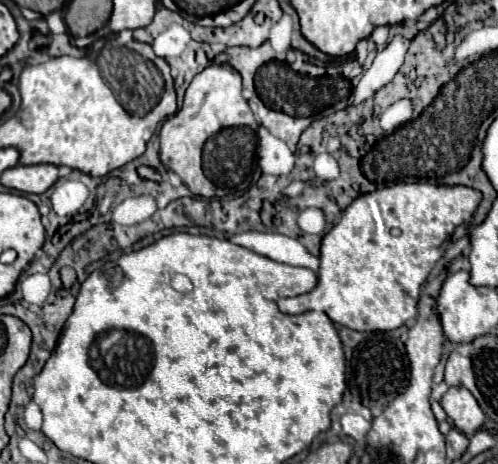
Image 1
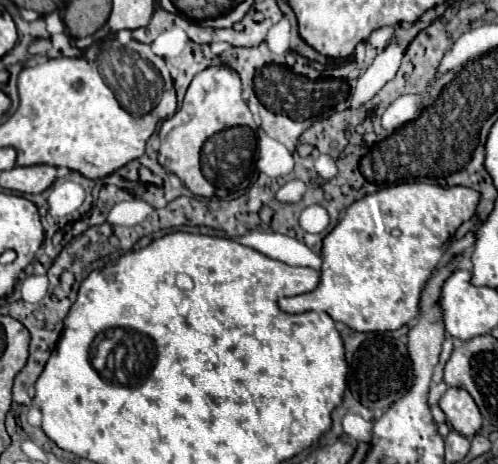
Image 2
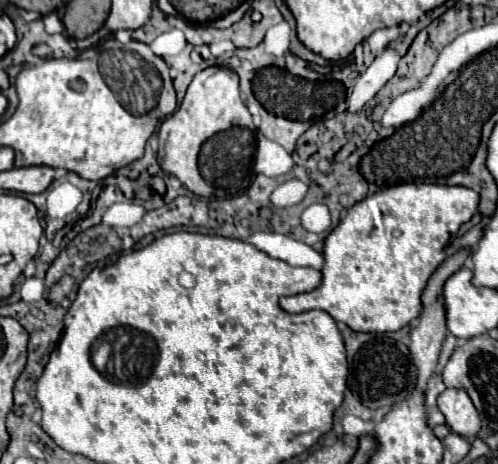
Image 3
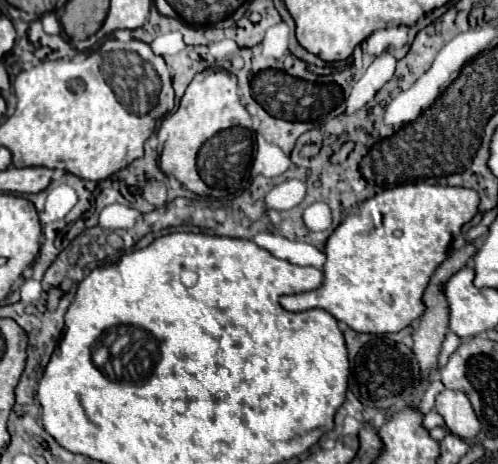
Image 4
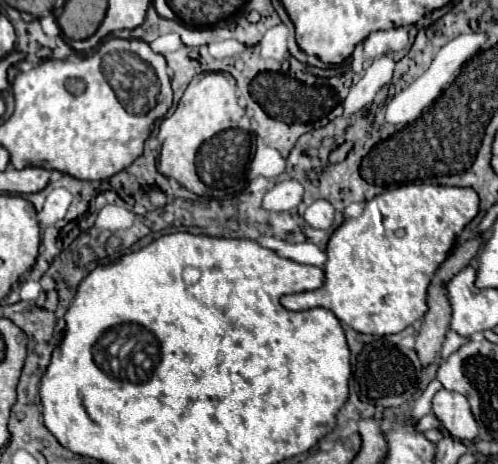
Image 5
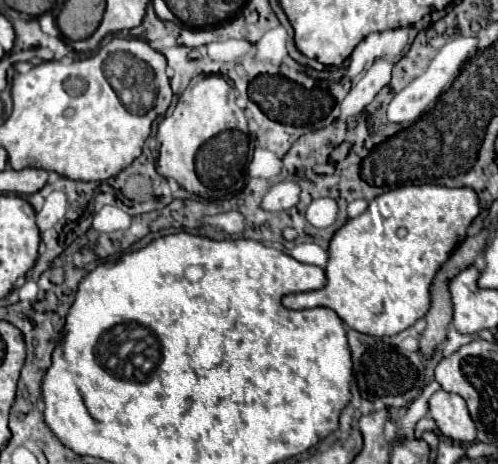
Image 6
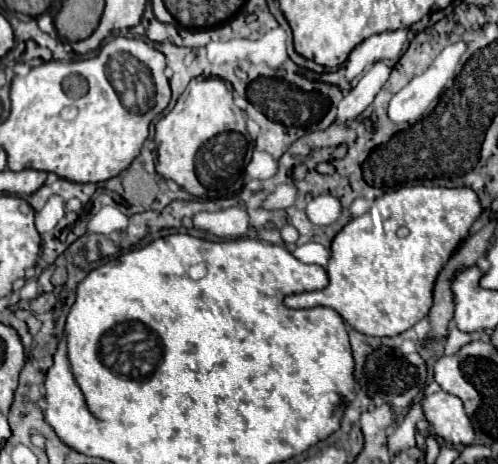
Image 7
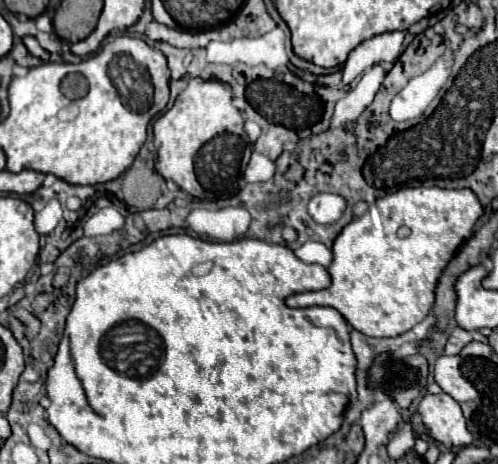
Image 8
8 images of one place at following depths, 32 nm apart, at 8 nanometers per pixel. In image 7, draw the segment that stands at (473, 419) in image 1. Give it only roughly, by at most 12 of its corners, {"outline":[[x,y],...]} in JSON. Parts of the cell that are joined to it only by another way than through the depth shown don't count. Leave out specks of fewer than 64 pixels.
{"outline":[[436,392],[424,402],[432,434],[452,446],[474,442],[458,396]]}

